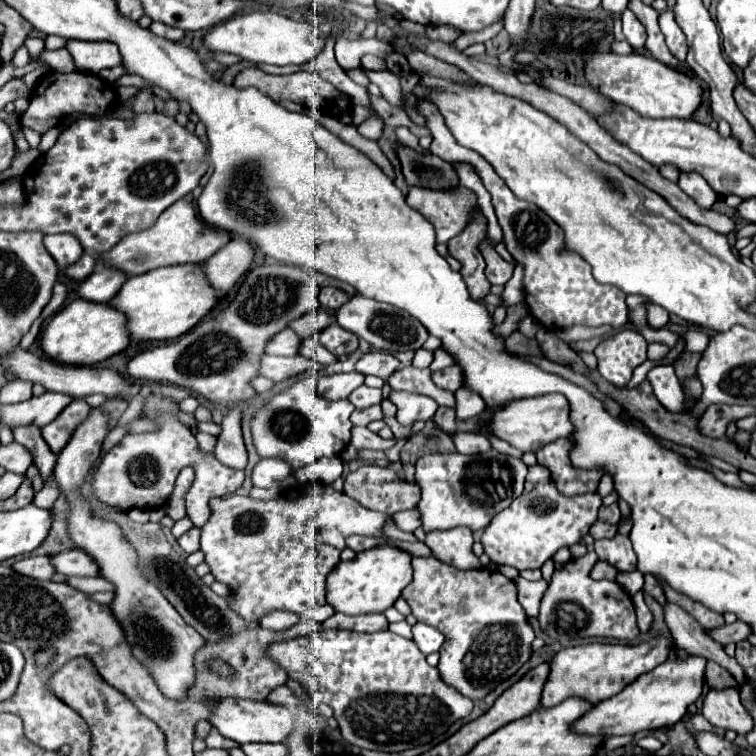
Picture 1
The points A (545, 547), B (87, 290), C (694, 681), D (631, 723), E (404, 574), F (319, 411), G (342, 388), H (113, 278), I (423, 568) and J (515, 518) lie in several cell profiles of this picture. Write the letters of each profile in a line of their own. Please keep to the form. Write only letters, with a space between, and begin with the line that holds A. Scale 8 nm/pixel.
A J
B H
C D
E
F
G
I

